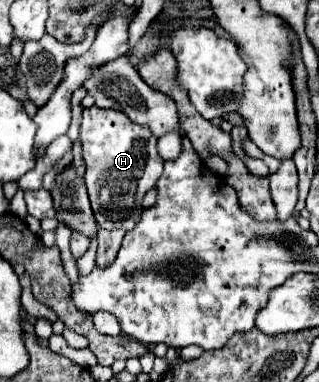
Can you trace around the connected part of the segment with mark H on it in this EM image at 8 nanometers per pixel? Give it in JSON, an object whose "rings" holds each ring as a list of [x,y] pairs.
{"rings":[[[96,105],[84,109],[80,123],[82,153],[86,161],[86,187],[100,229],[130,231],[142,217],[142,199],[162,175],[164,159],[156,151],[156,139],[144,127],[130,123],[120,111],[104,111]]]}

